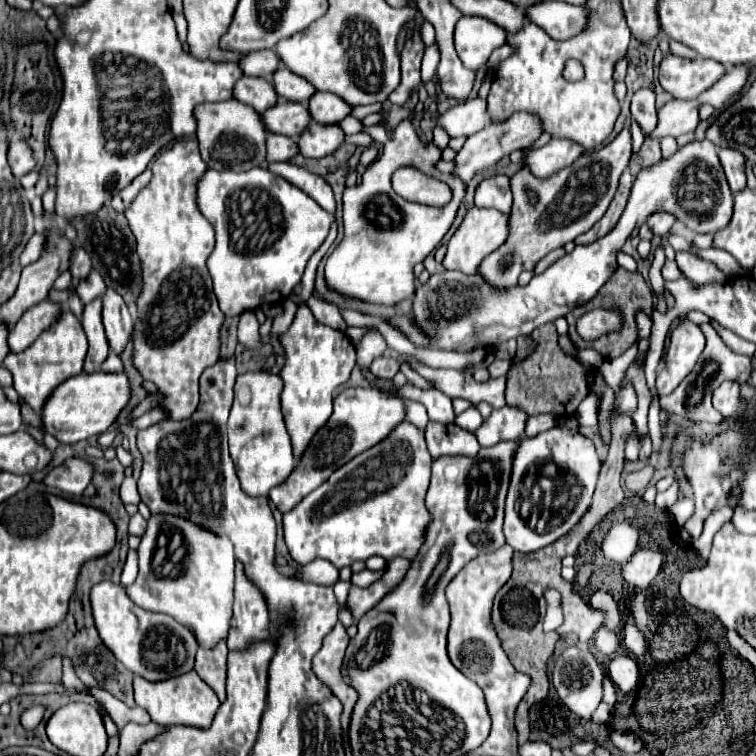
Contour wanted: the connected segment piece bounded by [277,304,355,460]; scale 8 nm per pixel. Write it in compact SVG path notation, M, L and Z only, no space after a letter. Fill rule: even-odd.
M299 304L293 324L285 334L279 334L285 364L279 372L283 380L281 406L285 424L293 442L295 458L299 460L313 434L329 420L335 392L349 380L355 366L355 344L345 332L319 324L305 304Z

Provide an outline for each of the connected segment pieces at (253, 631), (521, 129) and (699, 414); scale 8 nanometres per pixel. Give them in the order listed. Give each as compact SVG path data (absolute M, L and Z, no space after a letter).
M241 562L235 568L235 588L233 588L233 626L227 636L229 650L241 650L251 640L267 638L269 630L269 606L265 606L265 596L245 578Z
M513 114L513 118L507 118L505 122L501 122L501 126L487 126L485 130L469 136L465 146L459 150L459 154L455 158L457 160L455 174L459 174L463 182L469 182L473 178L473 174L493 166L497 160L511 154L513 150L531 150L533 142L543 132L539 126L541 126L541 122L537 122L537 118L533 118L533 114Z
M701 324L705 338L707 338L707 346L703 350L703 354L699 356L695 368L689 372L689 376L675 388L675 392L671 396L661 396L661 408L667 412L673 412L681 418L689 418L695 422L713 422L720 424L723 416L711 406L711 392L725 380L735 380L739 384L749 380L751 374L751 360L749 356L741 356L735 354L723 340L721 336L715 332L715 328L711 324Z

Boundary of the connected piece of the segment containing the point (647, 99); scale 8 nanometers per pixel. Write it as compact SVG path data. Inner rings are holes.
M649 88L637 90L631 100L631 116L645 132L645 138L653 132L653 126L657 126L657 108L655 108L655 92Z

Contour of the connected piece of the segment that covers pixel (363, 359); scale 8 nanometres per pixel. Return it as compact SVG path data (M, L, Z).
M377 330L365 332L361 342L356 345L356 361L361 368L369 368L376 357L381 356L387 344L383 336Z

